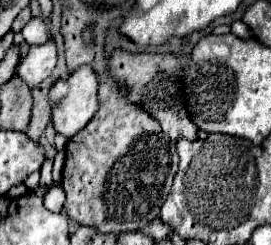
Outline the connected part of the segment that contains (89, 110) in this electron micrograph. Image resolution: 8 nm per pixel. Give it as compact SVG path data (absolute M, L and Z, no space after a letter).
M78 67L68 81L58 81L50 89L52 121L60 135L74 137L98 111L98 77L92 67Z

